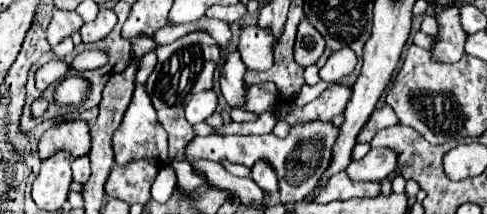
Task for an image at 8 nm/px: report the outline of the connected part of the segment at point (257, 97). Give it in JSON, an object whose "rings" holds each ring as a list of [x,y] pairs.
{"rings":[[[272,82],[256,84],[256,86],[250,86],[246,90],[246,98],[244,98],[242,110],[254,112],[254,114],[262,114],[262,112],[268,112],[268,110],[272,110],[276,106],[274,100],[278,100],[278,92],[276,92]]]}

